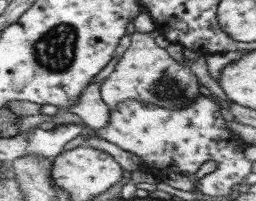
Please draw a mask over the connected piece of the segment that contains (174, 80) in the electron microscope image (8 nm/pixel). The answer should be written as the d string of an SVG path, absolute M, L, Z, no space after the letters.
M158 29L145 33L136 30L131 35L131 44L123 53L115 69L104 80L101 95L109 107L118 106L128 100L144 100L164 108L186 108L196 96L204 95L204 88L190 70L174 60L168 50L156 44L160 36Z

